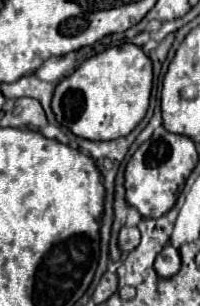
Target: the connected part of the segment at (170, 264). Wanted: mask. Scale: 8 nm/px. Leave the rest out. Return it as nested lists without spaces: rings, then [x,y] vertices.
[[[167,245],[167,247],[157,255],[153,267],[155,267],[155,273],[157,273],[161,279],[173,277],[173,275],[179,271],[179,267],[181,267],[181,259],[179,259],[177,249],[173,249],[173,247]]]

